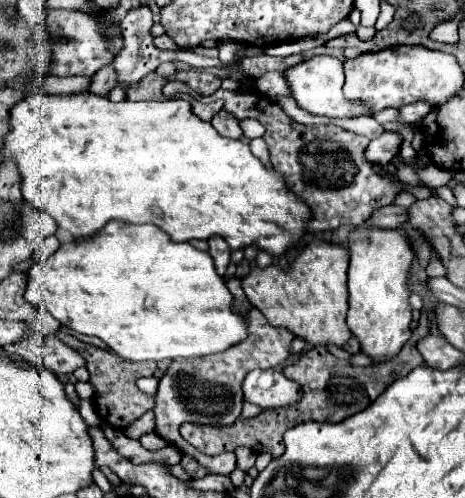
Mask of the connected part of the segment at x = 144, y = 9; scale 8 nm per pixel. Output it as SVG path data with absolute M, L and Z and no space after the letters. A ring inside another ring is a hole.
M141 4L139 8L133 8L127 12L125 20L121 20L121 32L123 32L123 40L125 40L125 48L115 56L113 60L113 68L117 72L117 82L119 86L127 88L127 86L133 86L137 82L141 82L149 72L155 72L159 68L159 64L168 61L183 61L190 67L196 69L204 69L209 67L219 67L223 69L231 70L230 79L236 81L251 81L252 79L241 74L236 69L239 59L235 58L232 65L223 65L219 58L209 58L204 56L196 55L190 51L160 51L153 46L153 36L151 36L151 26L153 26L153 14L149 10L147 4ZM179 52L179 54L177 54Z

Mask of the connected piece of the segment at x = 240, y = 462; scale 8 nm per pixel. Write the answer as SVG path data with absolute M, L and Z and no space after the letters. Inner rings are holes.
M237 448L237 468L241 468L243 472L247 472L253 464L255 464L255 452L251 448Z

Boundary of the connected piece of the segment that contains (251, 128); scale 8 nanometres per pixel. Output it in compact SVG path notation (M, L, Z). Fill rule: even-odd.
M243 120L241 128L247 138L259 138L265 134L265 128L259 124L259 120Z

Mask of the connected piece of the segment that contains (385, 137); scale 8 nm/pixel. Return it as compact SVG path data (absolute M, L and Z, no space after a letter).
M383 132L379 138L369 142L365 156L367 160L383 166L389 164L399 154L401 144L403 144L403 136L399 132Z

